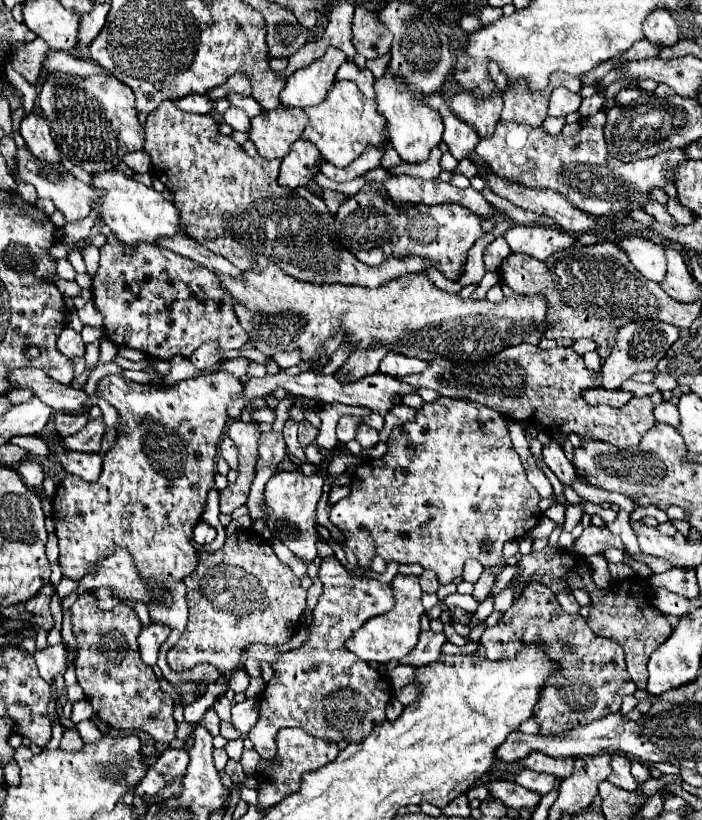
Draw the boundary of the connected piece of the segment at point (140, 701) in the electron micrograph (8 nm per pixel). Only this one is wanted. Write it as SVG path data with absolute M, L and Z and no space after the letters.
M88 592L78 594L78 600L70 608L70 618L72 618L72 630L78 638L78 658L76 658L76 676L78 684L82 686L88 702L94 706L94 714L100 716L106 724L110 724L116 730L144 730L148 732L154 740L160 742L172 742L176 740L176 720L174 720L174 700L170 694L160 692L160 684L156 674L152 672L150 666L144 666L140 660L140 650L138 650L138 634L142 630L142 624L136 616L136 612L126 606L118 604L110 612L100 612L94 610L94 596Z

